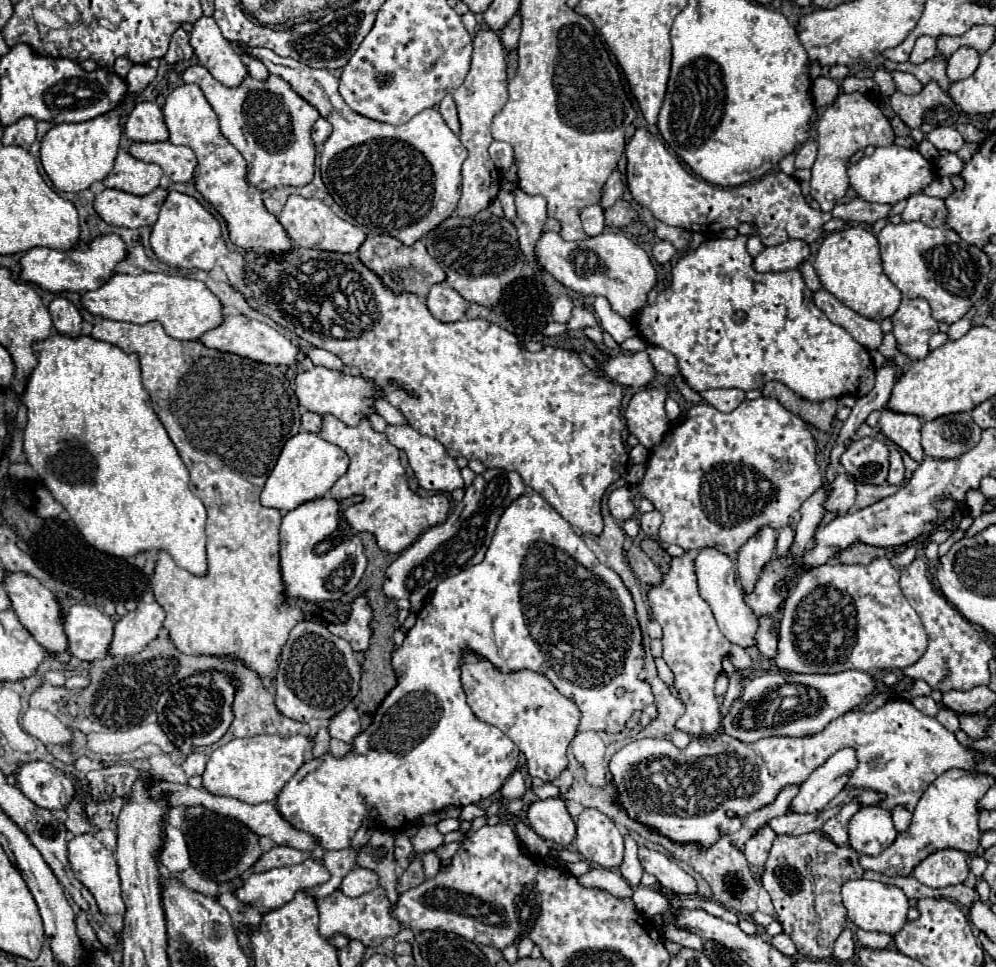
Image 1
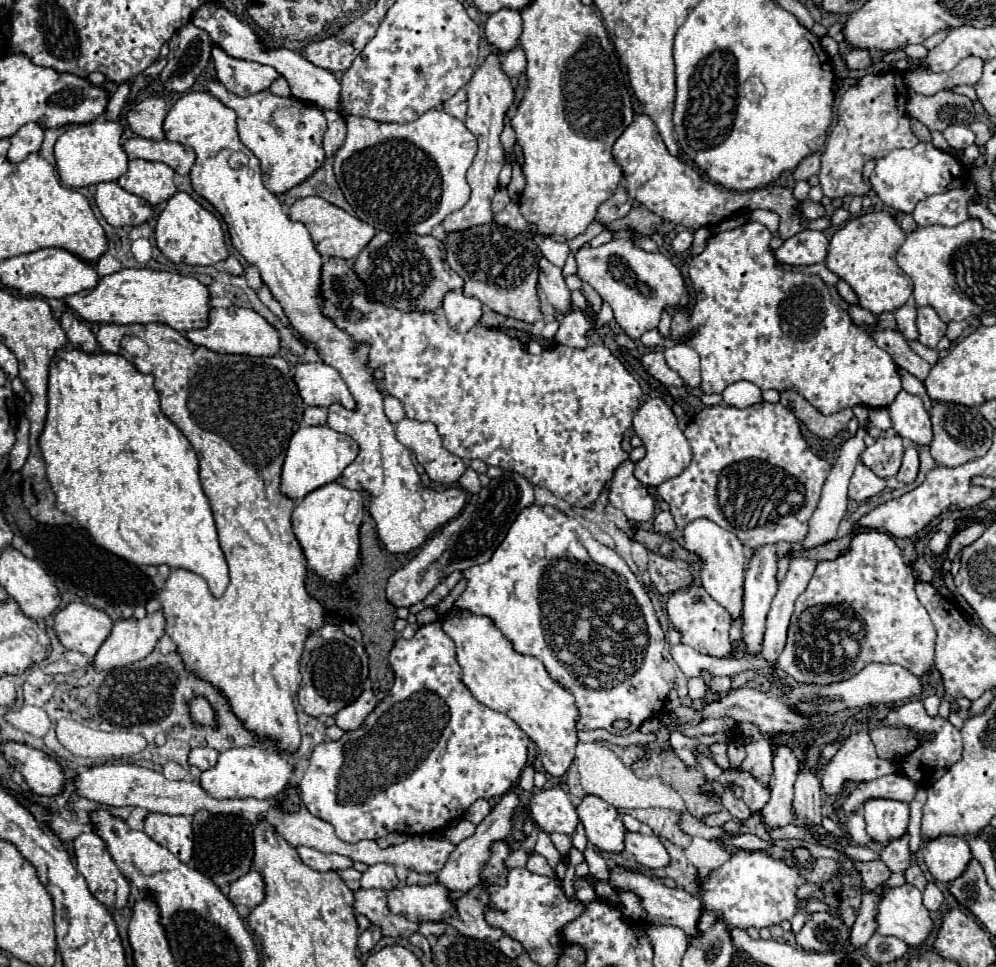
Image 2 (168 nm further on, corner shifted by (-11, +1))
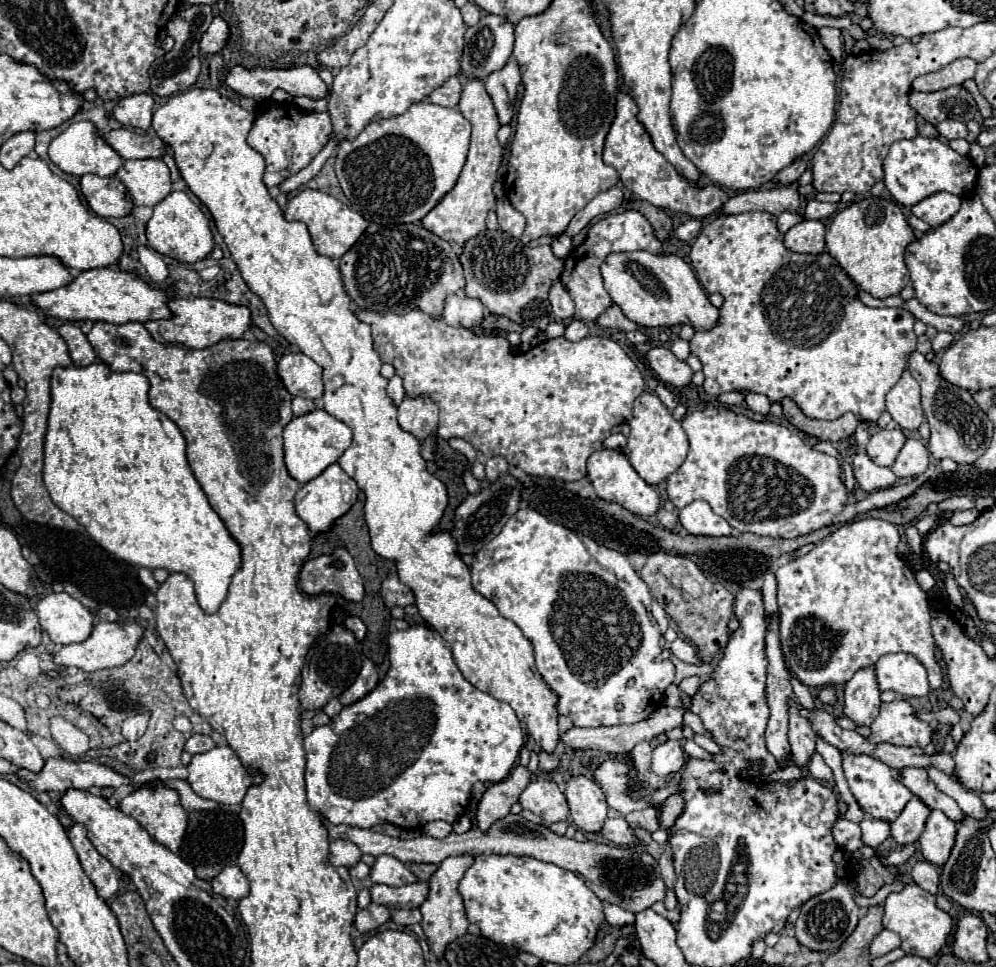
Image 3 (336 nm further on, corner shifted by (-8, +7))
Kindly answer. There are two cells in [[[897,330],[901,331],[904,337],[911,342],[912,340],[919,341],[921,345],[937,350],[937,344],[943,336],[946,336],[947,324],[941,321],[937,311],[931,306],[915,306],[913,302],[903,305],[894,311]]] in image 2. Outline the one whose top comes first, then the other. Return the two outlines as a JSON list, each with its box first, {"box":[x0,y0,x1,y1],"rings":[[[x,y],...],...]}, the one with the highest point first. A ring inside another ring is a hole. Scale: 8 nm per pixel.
[{"box":[894,302,918,342],"rings":[[[913,302],[903,305],[894,311],[897,330],[901,331],[904,337],[911,342],[916,340],[918,336],[918,330],[915,323],[916,318],[916,306]]]},{"box":[915,306,947,350],"rings":[[[916,306],[915,323],[918,330],[916,341],[937,350],[937,344],[946,336],[947,329],[947,324],[941,321],[937,311],[931,306]]]}]

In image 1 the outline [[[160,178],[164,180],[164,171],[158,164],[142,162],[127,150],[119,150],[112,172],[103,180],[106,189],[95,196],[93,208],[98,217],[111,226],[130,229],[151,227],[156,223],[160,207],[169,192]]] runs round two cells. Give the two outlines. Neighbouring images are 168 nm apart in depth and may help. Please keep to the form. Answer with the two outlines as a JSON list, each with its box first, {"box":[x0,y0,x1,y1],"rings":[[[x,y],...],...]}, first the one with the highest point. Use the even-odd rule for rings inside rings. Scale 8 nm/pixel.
[{"box":[103,150,164,196],"rings":[[[119,150],[112,172],[103,180],[105,188],[122,190],[134,196],[146,196],[163,186],[164,171],[158,164],[142,162],[127,150]]]},{"box":[93,185,169,229],"rings":[[[164,185],[146,196],[134,196],[122,190],[106,188],[95,196],[93,208],[98,217],[111,226],[130,229],[151,227],[158,219],[168,192],[169,189]]]}]

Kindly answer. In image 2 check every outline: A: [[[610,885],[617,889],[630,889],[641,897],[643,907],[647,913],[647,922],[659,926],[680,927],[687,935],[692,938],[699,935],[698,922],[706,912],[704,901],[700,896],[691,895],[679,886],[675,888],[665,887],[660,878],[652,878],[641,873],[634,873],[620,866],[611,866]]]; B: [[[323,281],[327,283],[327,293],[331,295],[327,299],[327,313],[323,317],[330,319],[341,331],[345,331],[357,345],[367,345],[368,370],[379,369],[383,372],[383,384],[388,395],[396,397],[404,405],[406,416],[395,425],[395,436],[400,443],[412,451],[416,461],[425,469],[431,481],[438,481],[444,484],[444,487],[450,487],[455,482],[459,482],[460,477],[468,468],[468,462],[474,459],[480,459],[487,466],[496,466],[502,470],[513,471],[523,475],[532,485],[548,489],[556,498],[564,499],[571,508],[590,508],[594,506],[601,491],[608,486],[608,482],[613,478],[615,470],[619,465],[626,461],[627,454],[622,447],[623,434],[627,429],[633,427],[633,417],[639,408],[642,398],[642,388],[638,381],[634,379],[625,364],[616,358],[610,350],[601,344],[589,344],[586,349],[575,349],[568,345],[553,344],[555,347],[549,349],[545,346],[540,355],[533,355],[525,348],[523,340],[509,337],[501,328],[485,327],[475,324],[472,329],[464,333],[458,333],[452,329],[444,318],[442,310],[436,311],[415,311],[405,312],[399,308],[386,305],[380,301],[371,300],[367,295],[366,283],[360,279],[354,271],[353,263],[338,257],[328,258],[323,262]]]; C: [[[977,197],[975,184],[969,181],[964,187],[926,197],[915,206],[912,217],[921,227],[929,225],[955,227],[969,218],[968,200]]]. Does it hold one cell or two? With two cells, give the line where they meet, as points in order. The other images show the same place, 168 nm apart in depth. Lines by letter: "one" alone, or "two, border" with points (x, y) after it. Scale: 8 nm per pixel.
A: one
B: two, border (405, 416), (414, 420), (430, 422), (439, 433), (442, 444), (450, 452), (467, 462)
C: one

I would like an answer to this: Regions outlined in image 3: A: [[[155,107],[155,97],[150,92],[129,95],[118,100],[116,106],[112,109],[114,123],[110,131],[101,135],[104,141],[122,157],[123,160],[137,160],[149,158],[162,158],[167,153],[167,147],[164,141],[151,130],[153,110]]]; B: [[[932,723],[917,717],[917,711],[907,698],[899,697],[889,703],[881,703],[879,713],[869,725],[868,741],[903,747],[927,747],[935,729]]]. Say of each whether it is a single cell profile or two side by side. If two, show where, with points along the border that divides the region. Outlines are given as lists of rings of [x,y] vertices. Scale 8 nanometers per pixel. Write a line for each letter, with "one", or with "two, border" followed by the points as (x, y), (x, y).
A: two, border (118, 126), (134, 129), (150, 130)
B: one

